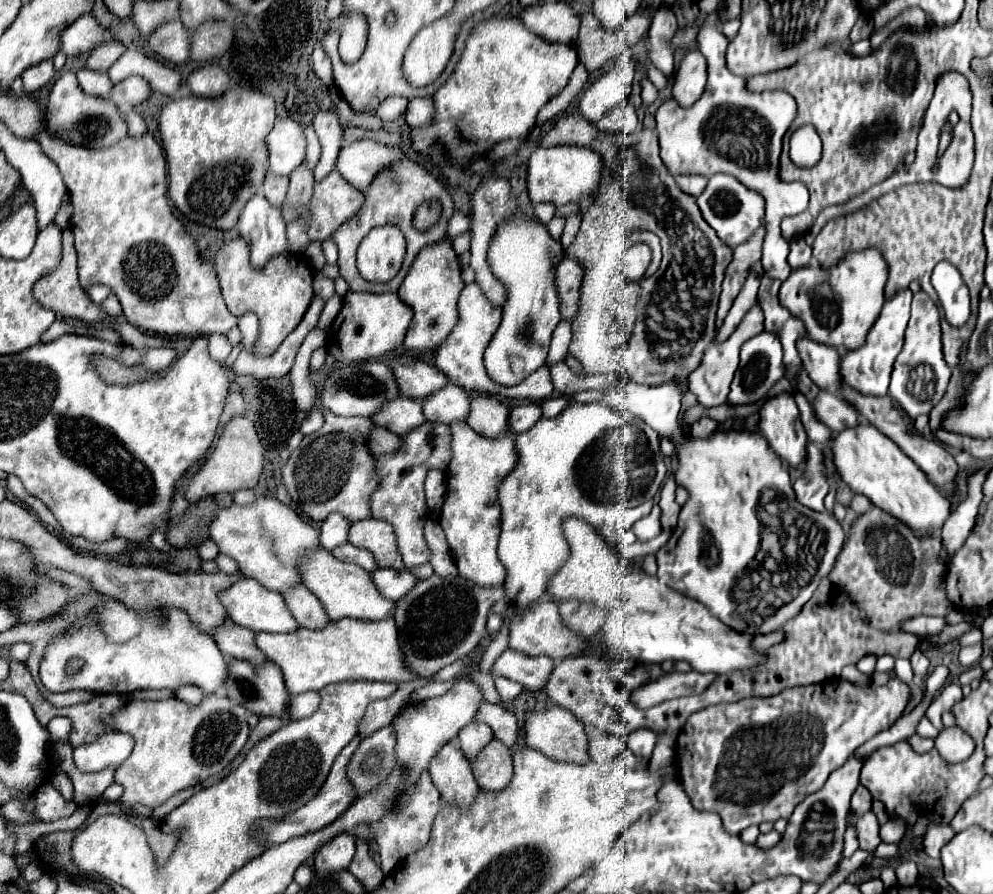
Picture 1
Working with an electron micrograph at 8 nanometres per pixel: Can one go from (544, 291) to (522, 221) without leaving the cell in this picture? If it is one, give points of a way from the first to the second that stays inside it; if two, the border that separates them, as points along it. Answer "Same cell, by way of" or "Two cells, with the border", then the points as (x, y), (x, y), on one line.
Same cell, by way of (530, 256)

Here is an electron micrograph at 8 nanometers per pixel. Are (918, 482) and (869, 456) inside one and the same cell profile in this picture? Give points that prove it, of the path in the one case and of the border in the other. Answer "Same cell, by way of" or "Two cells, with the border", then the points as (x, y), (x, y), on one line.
Same cell, by way of (894, 480)

